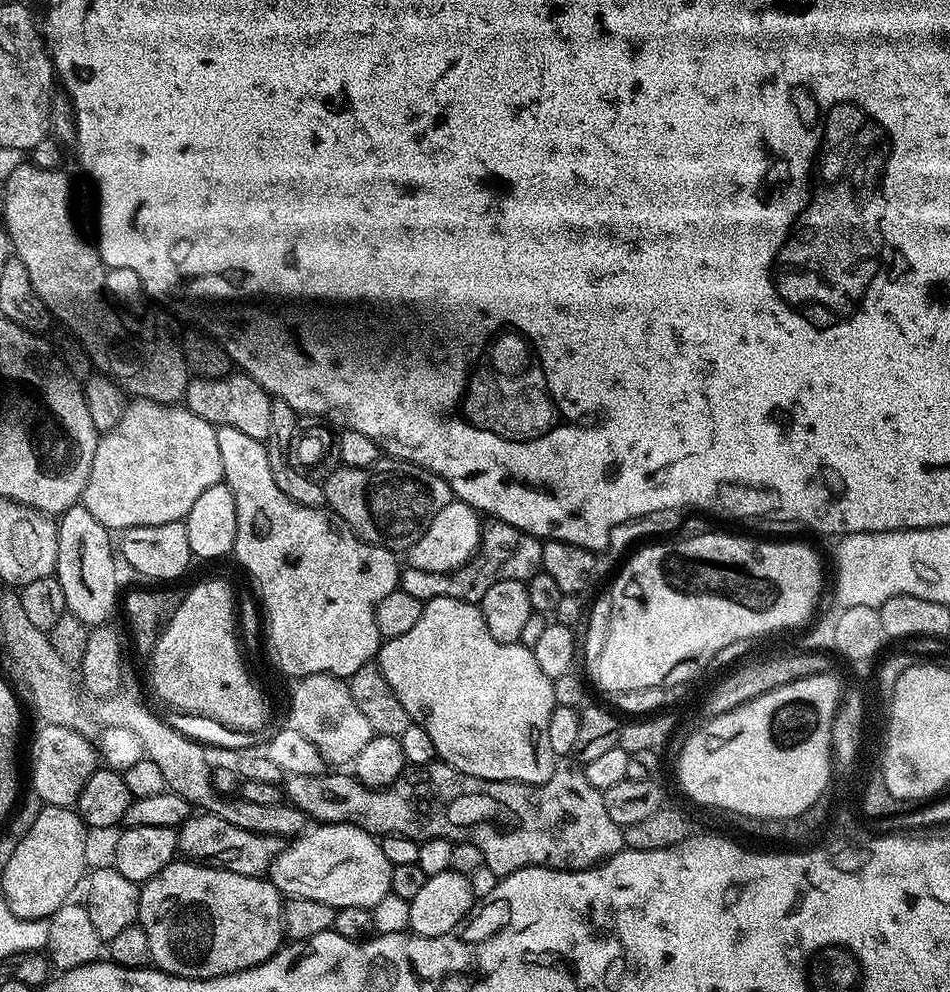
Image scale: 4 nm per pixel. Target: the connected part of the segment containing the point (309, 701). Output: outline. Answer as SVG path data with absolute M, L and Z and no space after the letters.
M314 674L299 677L293 684L296 685L292 688L292 701L288 704L287 723L298 730L306 742L314 745L325 765L351 765L358 754L362 754L362 749L374 733L370 722L366 722L362 715L362 710L354 706L354 698L350 698L347 683L339 676Z

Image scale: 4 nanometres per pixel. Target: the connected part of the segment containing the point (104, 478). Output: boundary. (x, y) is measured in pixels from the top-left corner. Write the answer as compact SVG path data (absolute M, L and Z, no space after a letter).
M133 399L124 409L122 422L97 439L94 466L82 497L84 508L109 530L162 526L166 522L184 520L199 496L224 479L216 429L217 425L206 422L206 418L198 418L187 406Z

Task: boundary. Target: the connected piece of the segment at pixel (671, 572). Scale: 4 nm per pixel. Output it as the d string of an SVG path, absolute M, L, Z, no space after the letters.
M704 532L673 544L639 548L625 562L612 584L608 633L592 668L591 680L604 692L630 694L647 687L658 688L663 685L663 678L679 669L680 664L687 660L699 662L703 655L714 652L728 640L781 625L793 630L803 620L813 619L812 611L822 591L817 581L822 573L820 560L815 550L804 544L775 544L772 540L747 540L744 536L727 536L724 532Z

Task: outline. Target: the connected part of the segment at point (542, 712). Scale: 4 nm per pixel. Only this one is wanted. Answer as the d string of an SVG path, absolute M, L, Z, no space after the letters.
M449 594L427 601L418 622L414 622L414 626L410 626L410 630L406 630L406 634L385 639L381 643L378 667L380 673L386 678L390 690L394 690L398 702L402 702L402 706L406 706L409 721L422 726L422 730L426 730L426 734L430 734L430 742L434 742L437 757L451 768L470 774L474 778L516 780L519 784L545 784L558 771L558 758L554 754L554 750L550 750L550 714L558 707L552 689L553 680L546 674L542 674L542 670L538 670L538 662L534 658L531 648L525 648L521 643L498 642L498 638L494 638L494 634L490 634L490 630L486 630L486 618L482 618L479 607L470 599L459 600L456 594Z

